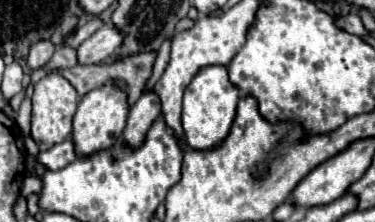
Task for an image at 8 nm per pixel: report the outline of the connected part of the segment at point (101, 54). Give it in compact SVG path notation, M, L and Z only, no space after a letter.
M104 23L92 37L88 37L78 47L78 63L90 65L90 63L104 63L112 55L116 55L122 47L126 33L122 33L116 25Z

